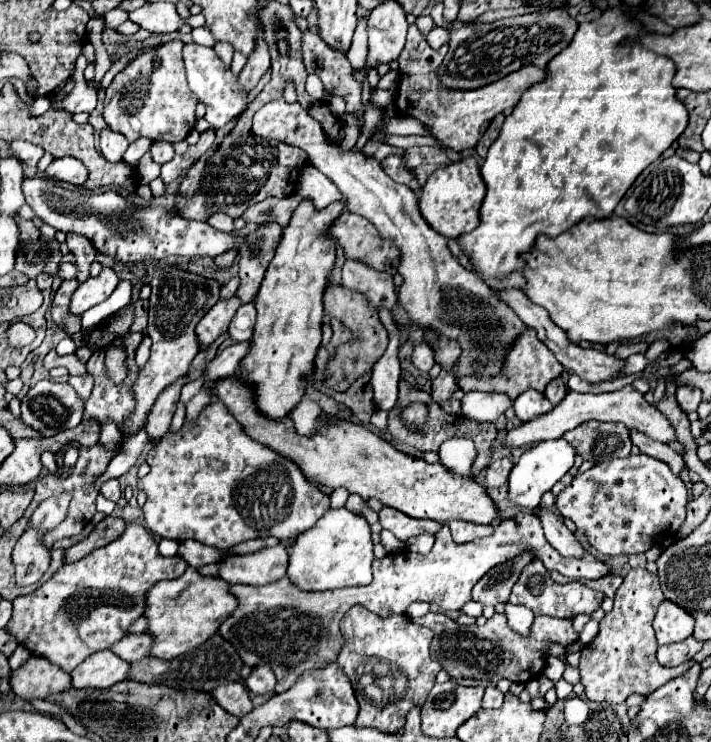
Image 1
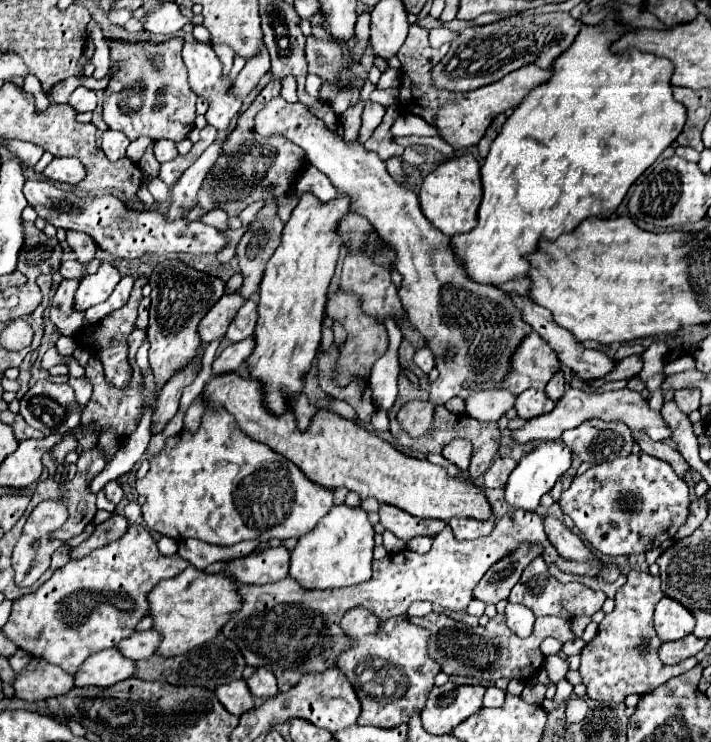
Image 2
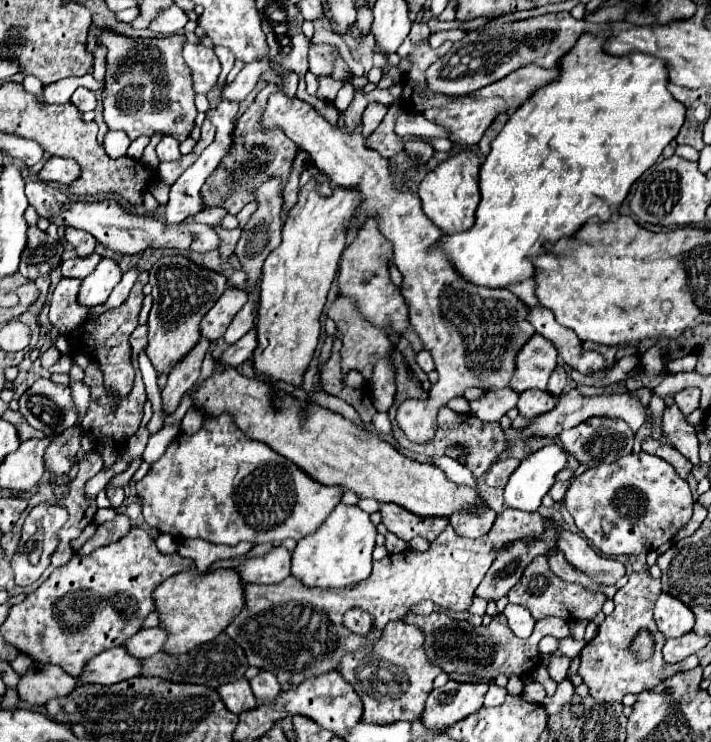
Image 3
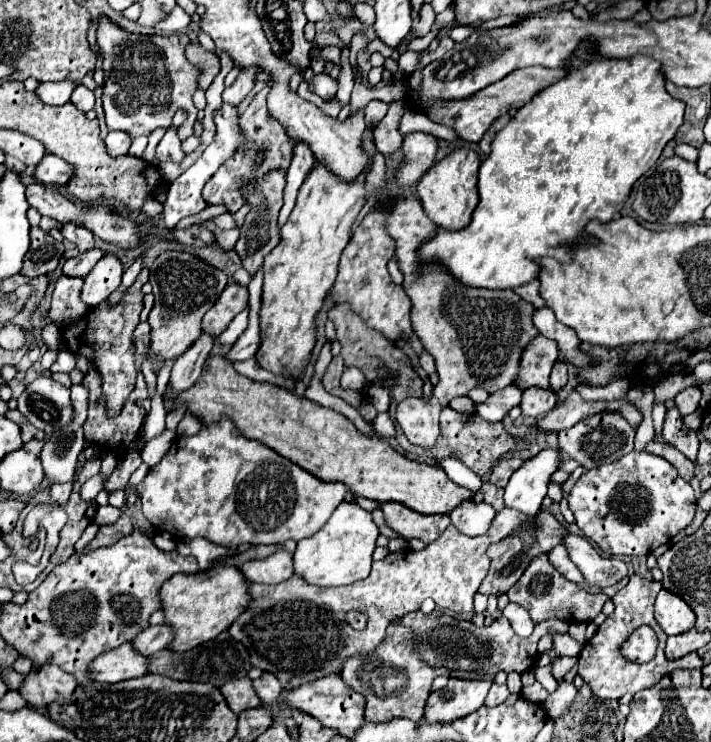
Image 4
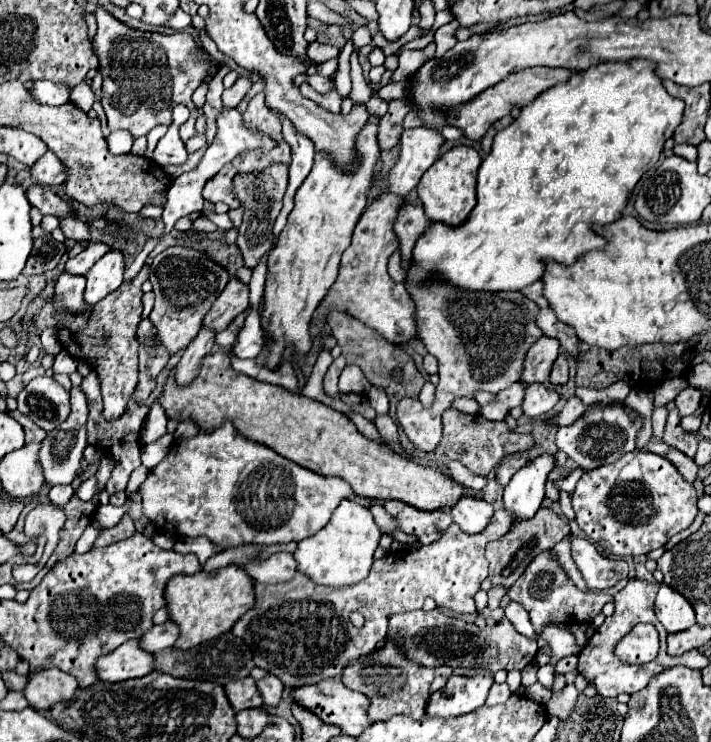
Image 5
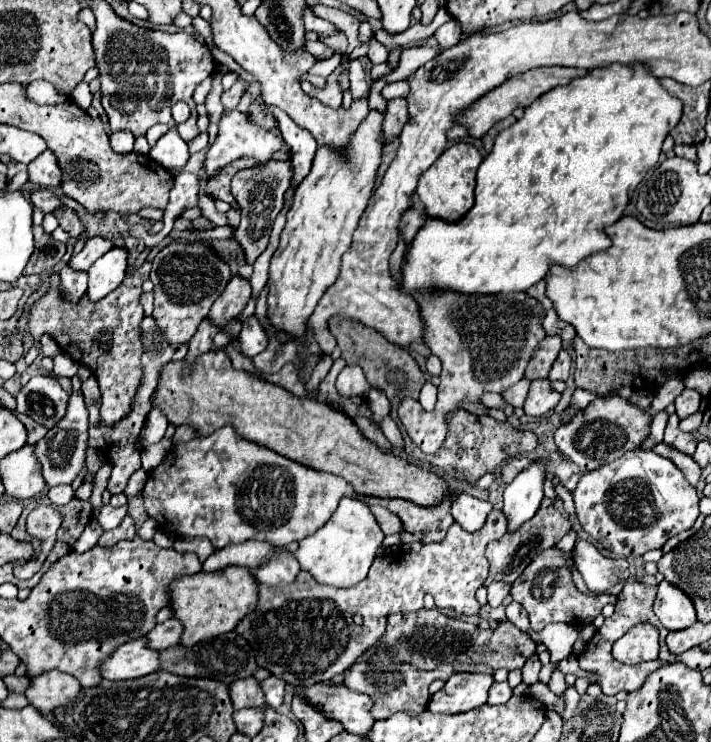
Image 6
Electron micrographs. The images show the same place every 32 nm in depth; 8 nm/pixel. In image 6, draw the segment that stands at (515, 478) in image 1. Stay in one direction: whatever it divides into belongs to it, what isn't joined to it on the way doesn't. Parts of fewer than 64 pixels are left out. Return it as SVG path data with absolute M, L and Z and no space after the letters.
M536 460L504 488L504 514L508 516L510 532L530 520L540 508L544 498L544 478L546 460Z

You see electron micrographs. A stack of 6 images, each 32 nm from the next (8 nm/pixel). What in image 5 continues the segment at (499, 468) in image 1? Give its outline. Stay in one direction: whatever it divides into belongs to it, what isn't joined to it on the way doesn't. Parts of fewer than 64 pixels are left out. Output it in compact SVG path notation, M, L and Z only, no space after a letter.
M512 456L512 458L504 458L504 462L496 468L496 472L494 472L494 478L496 478L496 482L498 484L502 484L502 486L506 486L508 482L510 482L510 478L526 464L528 460L526 458L516 458L516 456Z

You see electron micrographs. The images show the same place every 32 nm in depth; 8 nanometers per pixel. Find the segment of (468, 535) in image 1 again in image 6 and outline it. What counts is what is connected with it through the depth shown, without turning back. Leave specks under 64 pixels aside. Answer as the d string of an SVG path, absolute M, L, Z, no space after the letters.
M460 494L452 504L452 516L466 532L478 532L486 524L490 510L490 502L478 500L468 494Z

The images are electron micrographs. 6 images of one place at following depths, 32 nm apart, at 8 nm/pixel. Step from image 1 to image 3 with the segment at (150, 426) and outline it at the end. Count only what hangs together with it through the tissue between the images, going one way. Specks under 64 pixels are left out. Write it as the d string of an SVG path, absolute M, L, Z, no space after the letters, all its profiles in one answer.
M200 338L196 348L182 362L178 362L178 366L174 366L174 370L170 372L168 382L166 382L166 386L162 388L162 394L160 394L162 396L164 418L170 416L178 408L182 394L188 388L192 388L192 384L200 376L200 364L204 360L204 354L206 354L208 346L210 346L210 340Z

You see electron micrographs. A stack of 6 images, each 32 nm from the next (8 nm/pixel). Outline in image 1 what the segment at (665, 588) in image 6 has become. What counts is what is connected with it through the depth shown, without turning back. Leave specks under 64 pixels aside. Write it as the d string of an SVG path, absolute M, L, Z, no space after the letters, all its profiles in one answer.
M664 600L656 612L654 630L656 630L658 644L682 642L688 636L692 636L694 618L686 610L682 610L680 606L676 606L674 602Z

